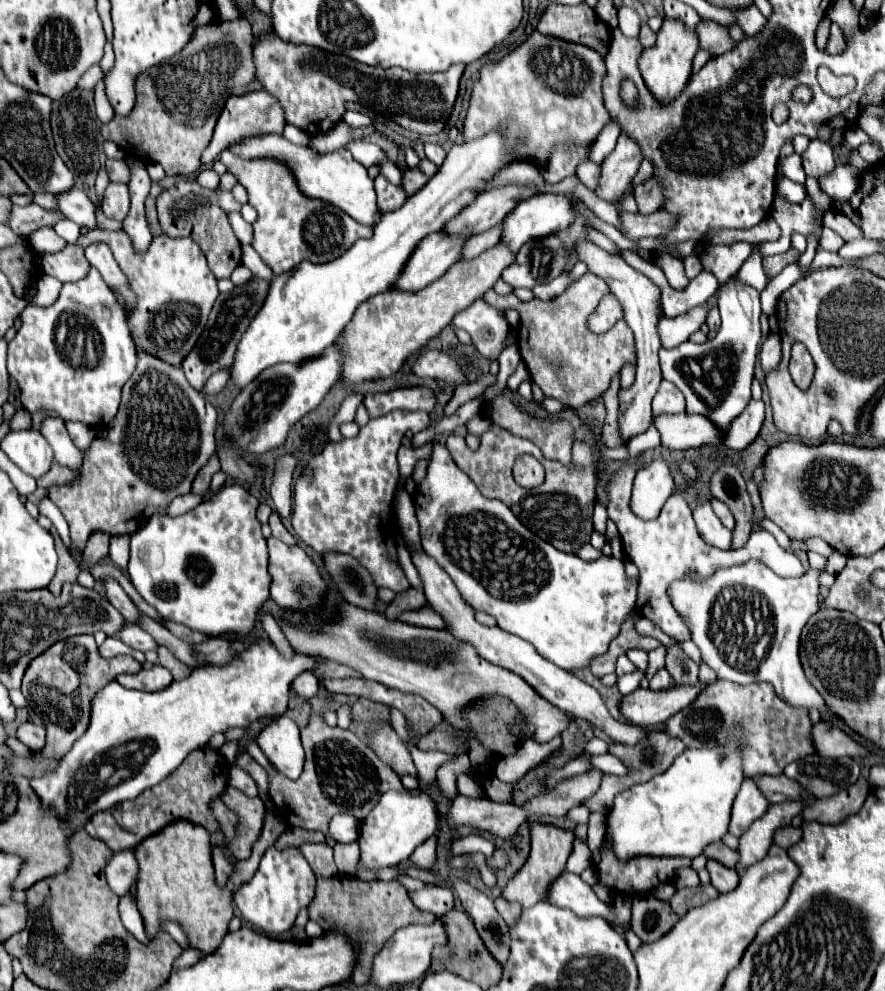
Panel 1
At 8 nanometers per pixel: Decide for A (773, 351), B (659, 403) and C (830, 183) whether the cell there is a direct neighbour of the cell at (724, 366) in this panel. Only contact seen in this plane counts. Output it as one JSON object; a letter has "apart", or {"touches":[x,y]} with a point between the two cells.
{"A":{"touches":[758,349]},"B":{"touches":[679,390]},"C":"apart"}

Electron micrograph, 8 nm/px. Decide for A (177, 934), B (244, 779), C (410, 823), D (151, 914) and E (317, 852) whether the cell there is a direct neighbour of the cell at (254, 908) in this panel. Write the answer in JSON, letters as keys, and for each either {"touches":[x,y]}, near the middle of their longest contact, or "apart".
{"A":"apart","B":"apart","C":"apart","D":{"touches":[252,876]},"E":{"touches":[308,862]}}

